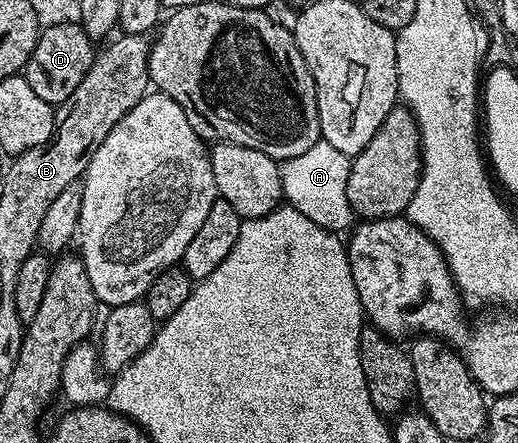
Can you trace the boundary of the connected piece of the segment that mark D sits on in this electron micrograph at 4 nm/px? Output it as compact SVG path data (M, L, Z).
M61 23L59 26L49 26L40 32L37 43L33 47L33 55L29 55L25 76L29 87L45 99L52 107L58 107L77 91L81 79L85 78L90 65L97 54L96 42L80 24Z

